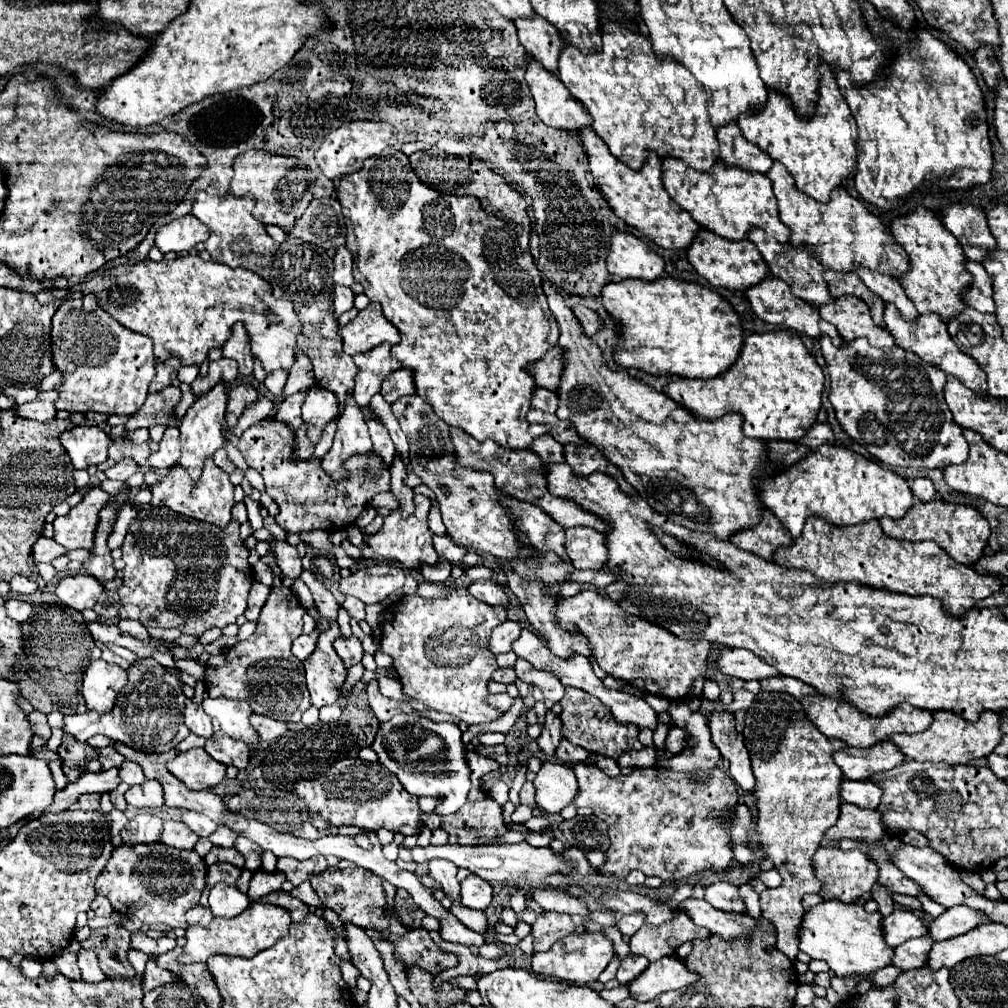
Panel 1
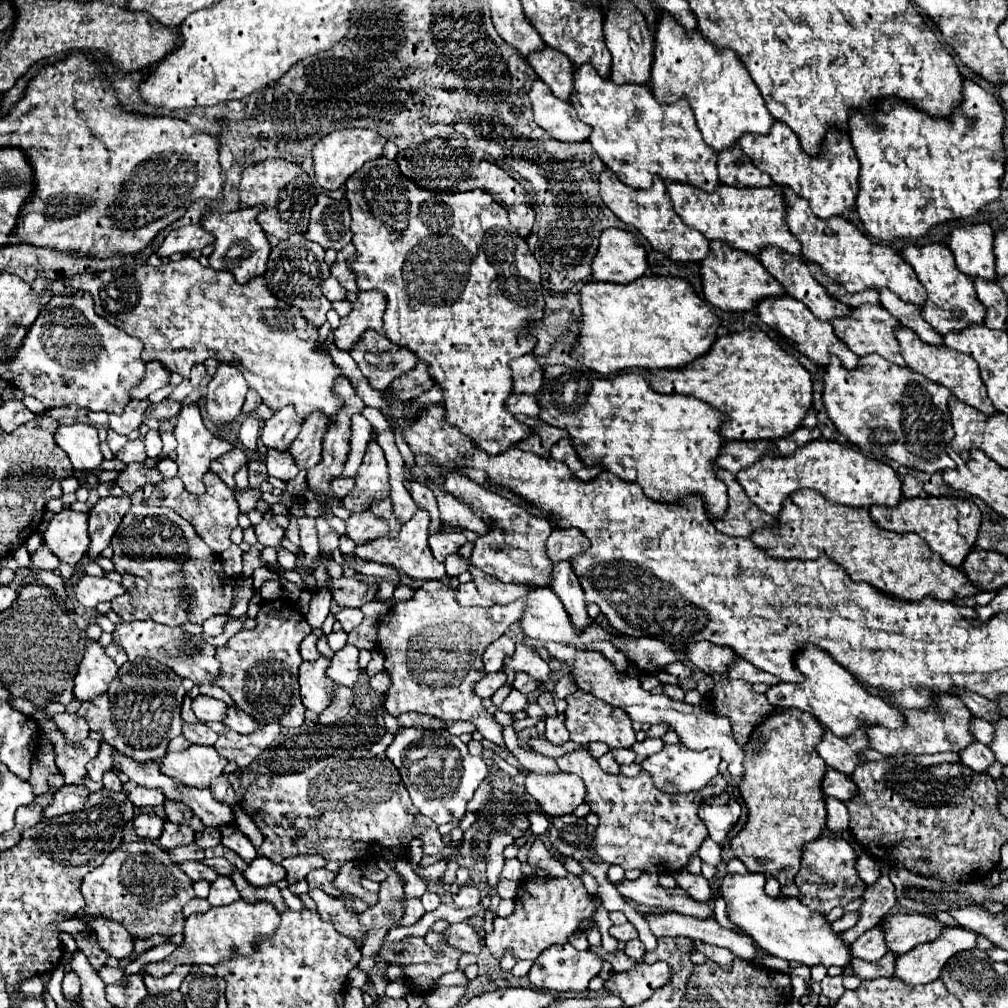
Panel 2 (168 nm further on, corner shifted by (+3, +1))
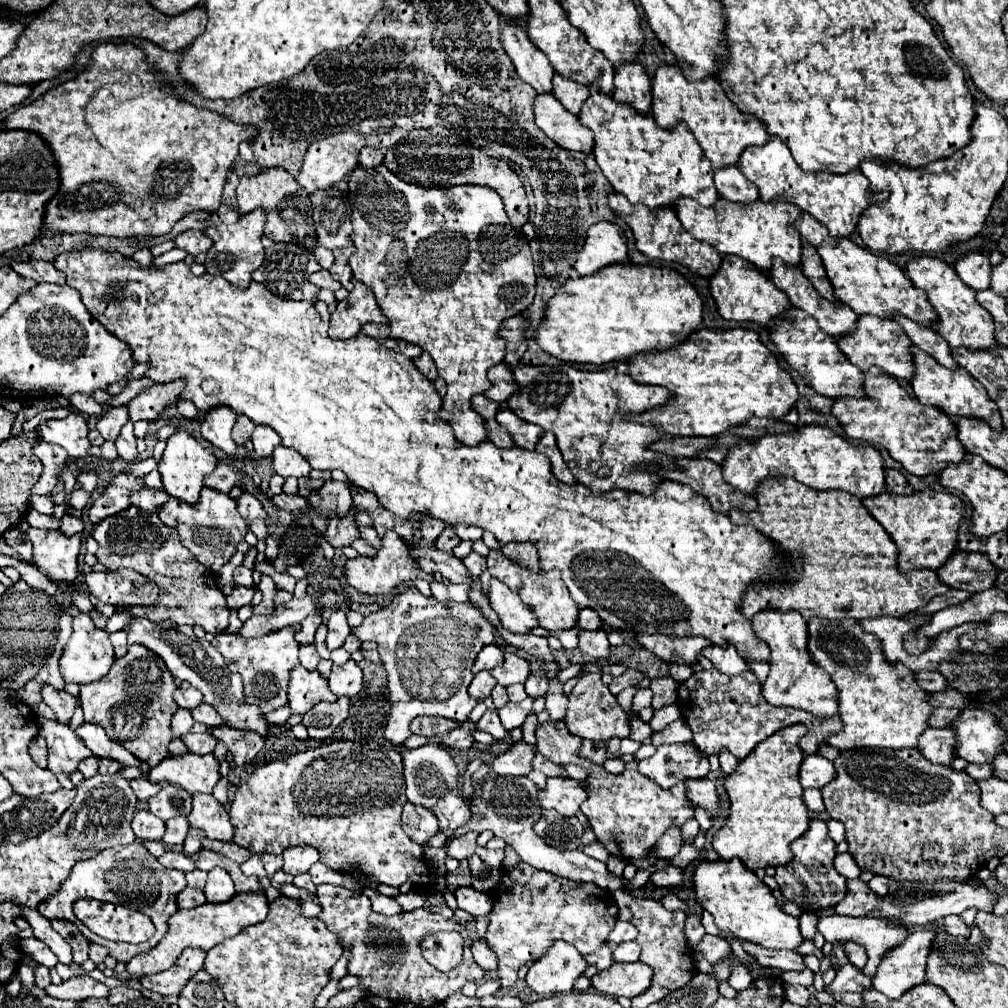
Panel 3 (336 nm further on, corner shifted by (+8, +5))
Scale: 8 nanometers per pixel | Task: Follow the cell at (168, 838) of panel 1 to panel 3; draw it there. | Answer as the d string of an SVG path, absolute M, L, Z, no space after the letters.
M177 816L165 822L165 834L163 834L163 842L165 844L183 844L185 834L189 830L189 822L185 816Z

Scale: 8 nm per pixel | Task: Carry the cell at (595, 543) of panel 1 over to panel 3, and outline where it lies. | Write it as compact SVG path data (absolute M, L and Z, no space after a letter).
M519 542L519 544L507 544L501 548L505 554L509 554L511 560L525 564L529 568L539 568L539 554L537 546L533 542Z

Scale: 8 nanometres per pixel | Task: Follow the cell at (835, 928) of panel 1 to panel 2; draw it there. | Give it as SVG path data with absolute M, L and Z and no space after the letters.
M726 874L720 884L720 896L726 902L726 914L728 920L736 930L746 932L750 938L758 942L760 948L764 948L768 954L784 958L784 960L796 960L806 966L824 964L828 966L846 966L852 960L850 946L846 946L836 932L832 932L830 924L824 920L822 914L810 912L808 906L804 906L798 898L786 896L786 898L774 898L768 896L764 890L766 878L764 874Z

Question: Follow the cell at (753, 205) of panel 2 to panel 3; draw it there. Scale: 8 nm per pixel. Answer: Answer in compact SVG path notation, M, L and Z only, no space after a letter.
M679 198L675 202L675 212L683 228L693 234L693 238L711 244L721 254L737 254L759 266L759 270L767 270L773 258L781 258L785 264L799 266L801 236L791 224L799 218L801 210L789 202L755 200L751 204L739 204L719 198L713 206L701 206L693 198Z

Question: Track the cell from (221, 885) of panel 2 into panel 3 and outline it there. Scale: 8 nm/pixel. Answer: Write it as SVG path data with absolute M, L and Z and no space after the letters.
M213 868L209 872L209 880L205 886L205 898L207 902L227 902L235 896L233 880L223 868Z

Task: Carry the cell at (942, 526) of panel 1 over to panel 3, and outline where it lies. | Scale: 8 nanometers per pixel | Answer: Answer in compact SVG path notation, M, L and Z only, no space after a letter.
M925 490L925 492L915 492L911 496L897 496L883 492L879 496L865 498L863 506L891 534L899 550L899 568L903 572L911 568L937 570L947 562L947 558L957 548L957 530L959 522L963 520L965 506L963 500L955 494Z

